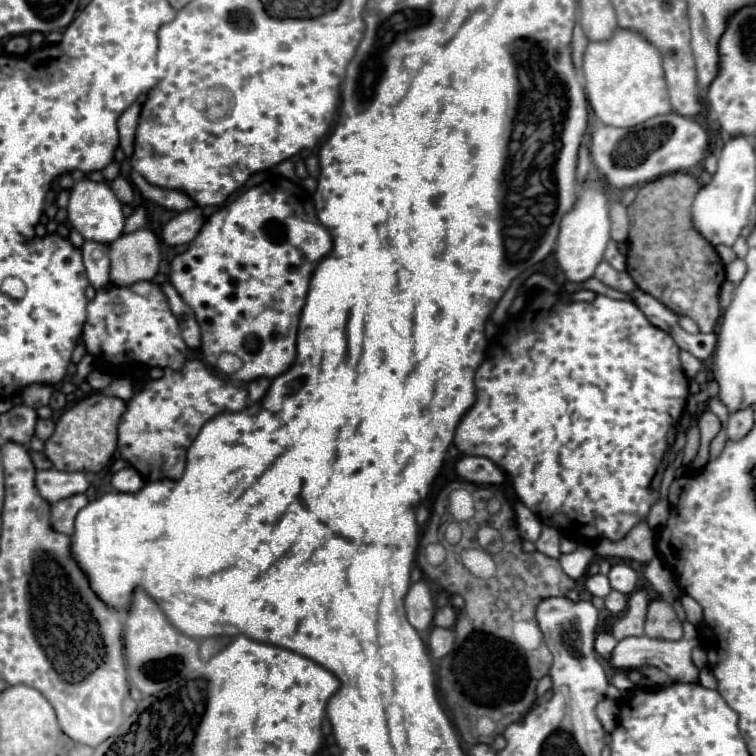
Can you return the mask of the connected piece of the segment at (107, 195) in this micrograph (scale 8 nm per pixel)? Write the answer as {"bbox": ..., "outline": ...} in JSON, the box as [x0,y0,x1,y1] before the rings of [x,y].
{"bbox":[68,180,124,244],"outline":[[[80,180],[72,190],[70,190],[70,200],[68,200],[68,220],[70,224],[84,236],[84,240],[100,242],[100,244],[110,244],[118,236],[122,236],[124,230],[124,214],[122,214],[122,204],[114,196],[108,184],[94,182],[94,180]]]}

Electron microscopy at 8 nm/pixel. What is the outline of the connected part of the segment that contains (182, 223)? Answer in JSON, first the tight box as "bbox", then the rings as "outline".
{"bbox":[162,208,204,246],"outline":[[[200,208],[180,212],[162,228],[162,240],[168,246],[188,244],[188,242],[192,242],[192,238],[196,238],[202,224],[204,224],[204,218],[202,218]]]}

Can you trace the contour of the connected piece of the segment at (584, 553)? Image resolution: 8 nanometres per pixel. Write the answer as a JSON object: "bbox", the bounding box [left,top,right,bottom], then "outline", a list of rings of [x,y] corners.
{"bbox":[560,542,594,580],"outline":[[[578,542],[578,548],[576,548],[574,552],[560,556],[560,564],[562,564],[562,570],[564,570],[570,578],[578,580],[580,576],[586,574],[588,564],[592,562],[592,558],[594,558],[592,546],[588,546],[586,542]]]}

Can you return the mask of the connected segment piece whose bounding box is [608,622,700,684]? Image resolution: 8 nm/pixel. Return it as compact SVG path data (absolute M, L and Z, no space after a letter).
M684 622L684 638L682 640L676 640L676 642L670 642L670 640L656 640L656 638L648 638L648 636L630 636L630 638L624 638L620 640L608 662L614 670L620 670L620 672L626 672L626 670L638 670L638 668L644 668L644 666L656 666L660 670L664 670L672 680L676 682L688 682L688 684L698 684L698 674L700 670L694 666L692 662L692 648L700 642L698 638L698 626L694 624L688 624Z

